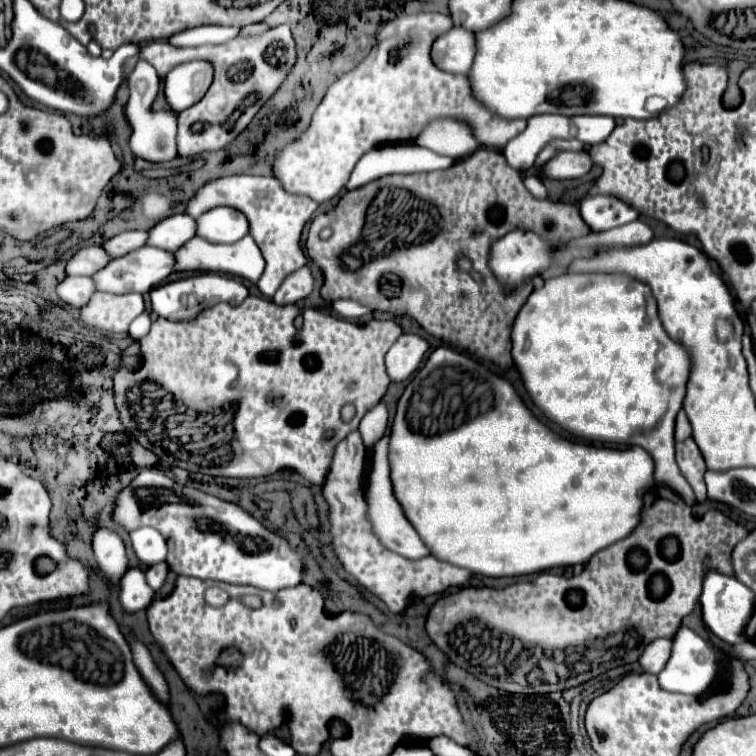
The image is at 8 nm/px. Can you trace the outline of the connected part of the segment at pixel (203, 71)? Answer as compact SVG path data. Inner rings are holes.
M202 60L186 62L176 66L164 78L164 96L174 112L182 112L196 104L208 90L212 82L212 66Z

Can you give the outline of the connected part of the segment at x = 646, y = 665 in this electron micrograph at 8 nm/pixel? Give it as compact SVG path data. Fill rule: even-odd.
M658 638L644 648L642 656L638 658L638 664L642 666L644 672L658 674L668 662L668 658L670 658L670 639Z

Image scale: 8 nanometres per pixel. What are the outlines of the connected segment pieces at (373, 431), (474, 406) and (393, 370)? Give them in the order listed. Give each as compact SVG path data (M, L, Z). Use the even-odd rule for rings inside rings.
M380 401L360 420L358 430L360 430L362 440L364 440L364 444L366 444L368 448L384 434L386 424L388 424L388 418L388 411L384 409L384 403Z
M438 346L426 360L426 364L416 372L412 382L406 386L404 394L398 400L396 416L390 428L390 444L388 444L388 462L390 462L390 480L394 486L394 496L400 502L408 522L416 528L422 542L428 546L430 554L438 560L450 562L454 566L472 570L482 576L522 576L542 572L554 566L574 566L578 562L588 562L590 556L612 542L624 538L634 530L642 506L642 492L652 484L654 462L652 456L644 448L628 448L628 450L610 450L584 446L564 440L546 428L534 414L524 406L512 384L492 370L472 360L466 354L450 350L450 346Z
M402 334L386 354L386 372L392 382L406 380L422 362L430 344L418 334Z

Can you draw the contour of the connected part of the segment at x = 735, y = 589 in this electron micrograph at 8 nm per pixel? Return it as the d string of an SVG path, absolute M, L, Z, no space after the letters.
M708 568L704 572L704 580L702 580L702 596L700 596L700 604L702 604L702 618L706 622L706 626L726 644L736 644L742 642L744 636L744 626L748 622L748 618L752 616L752 606L754 606L754 594L752 590L748 590L744 584L740 584L734 576L726 576L716 572L714 568Z

